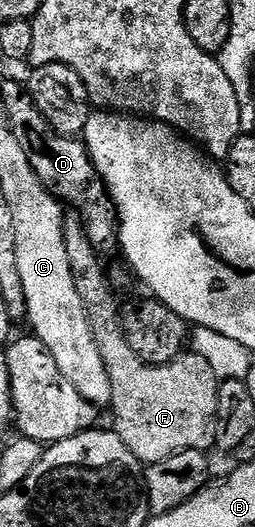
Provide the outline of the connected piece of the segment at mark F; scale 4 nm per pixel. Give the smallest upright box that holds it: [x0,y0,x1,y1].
[64,212,219,464]

